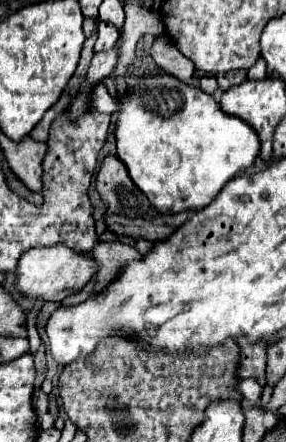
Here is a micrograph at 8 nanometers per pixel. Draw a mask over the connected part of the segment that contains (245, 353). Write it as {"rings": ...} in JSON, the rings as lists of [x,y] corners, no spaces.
{"rings":[[[239,337],[237,339],[239,347],[241,347],[241,369],[239,369],[239,377],[247,379],[253,377],[257,379],[261,385],[265,385],[265,363],[267,363],[267,345],[265,341],[259,343],[249,343],[247,337]]]}

